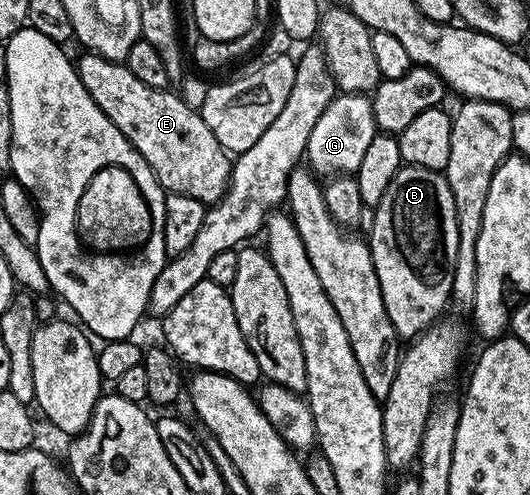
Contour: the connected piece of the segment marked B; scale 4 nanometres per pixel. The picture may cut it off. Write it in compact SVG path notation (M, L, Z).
M403 165L396 173L396 177L392 177L392 185L388 185L388 193L384 193L384 197L379 201L378 206L373 208L372 219L373 215L374 224L370 227L368 242L372 253L372 261L376 265L376 277L380 281L380 293L384 297L384 309L388 313L388 321L392 321L392 325L396 329L399 340L413 341L418 336L423 335L429 327L433 327L435 323L439 322L441 315L438 314L445 309L446 302L449 304L452 299L452 281L454 280L456 257L460 245L460 229L456 229L456 201L452 201L452 189L448 185L443 172Z

